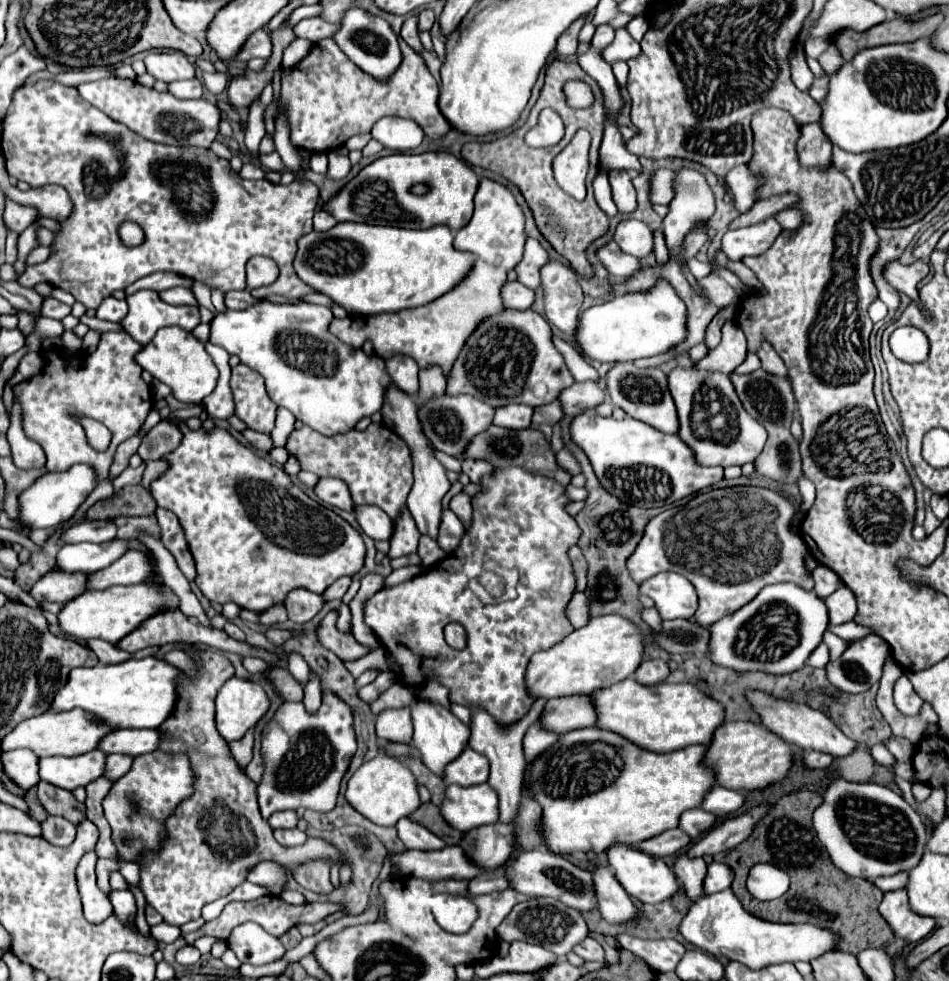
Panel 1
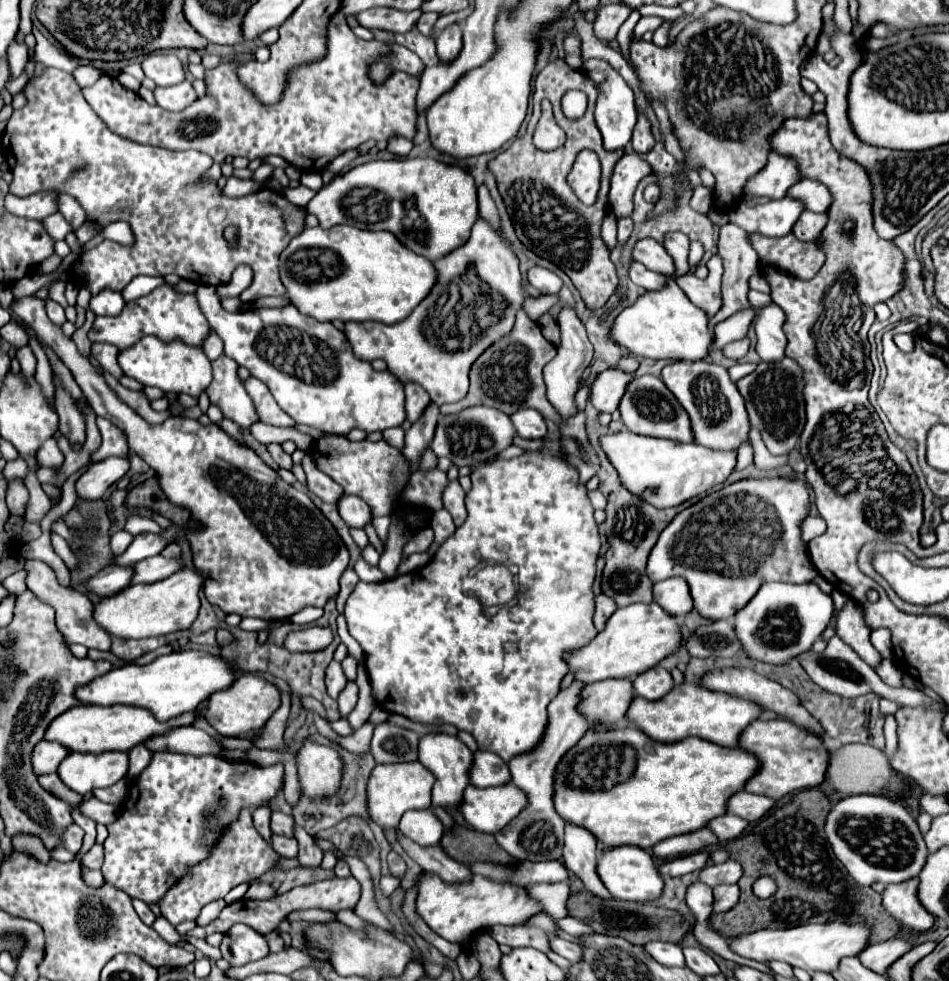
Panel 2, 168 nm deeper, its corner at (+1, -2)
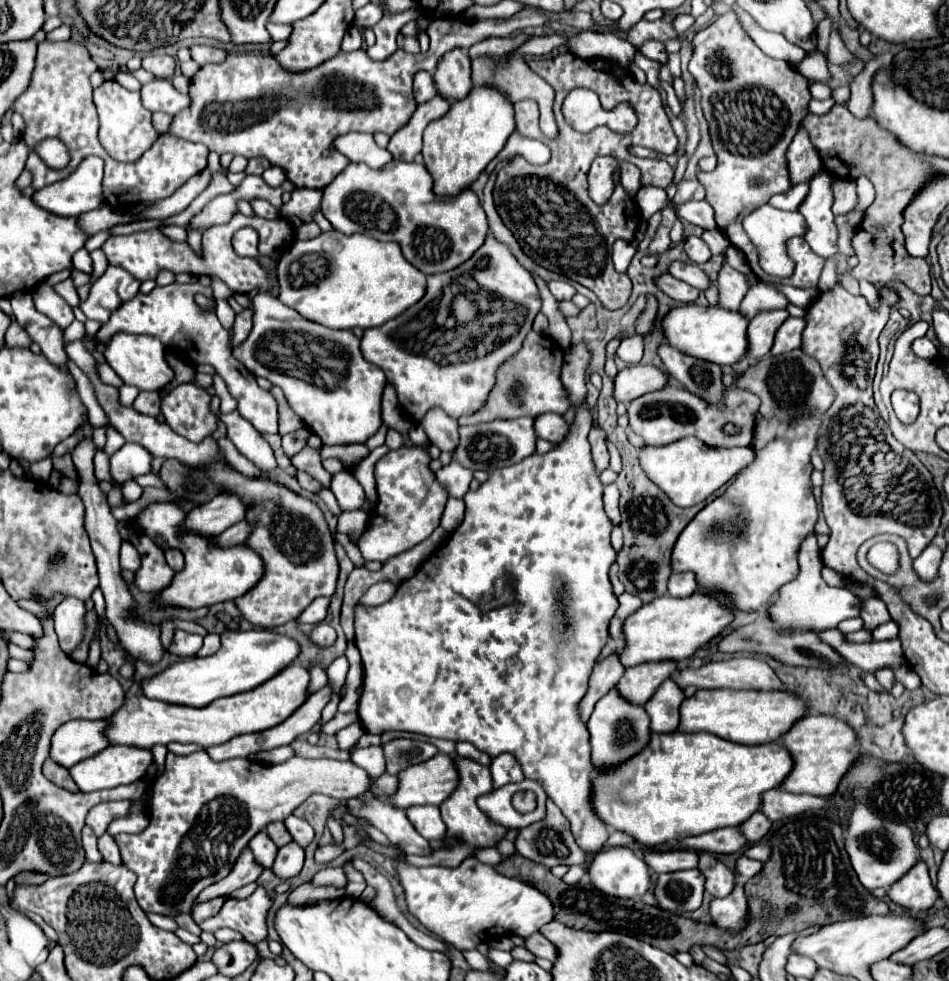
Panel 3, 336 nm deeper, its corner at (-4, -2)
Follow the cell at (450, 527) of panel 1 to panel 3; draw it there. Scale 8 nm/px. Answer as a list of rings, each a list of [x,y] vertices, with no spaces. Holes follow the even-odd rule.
[[[449,499],[441,517],[441,527],[449,533],[455,531],[463,521],[463,513],[465,513],[465,503],[461,499]]]

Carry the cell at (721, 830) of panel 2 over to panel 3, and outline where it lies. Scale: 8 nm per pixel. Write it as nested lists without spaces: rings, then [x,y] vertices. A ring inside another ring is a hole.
[[[753,813],[745,823],[739,825],[739,831],[743,833],[743,837],[749,841],[749,843],[757,843],[765,837],[765,833],[769,831],[771,827],[771,821],[763,815],[763,813]]]

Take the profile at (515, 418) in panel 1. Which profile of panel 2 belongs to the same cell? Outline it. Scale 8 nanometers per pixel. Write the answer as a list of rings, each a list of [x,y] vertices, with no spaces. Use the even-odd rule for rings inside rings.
[[[522,409],[516,411],[514,415],[510,415],[518,437],[522,439],[544,439],[548,433],[546,421],[542,419],[542,415],[534,409]]]

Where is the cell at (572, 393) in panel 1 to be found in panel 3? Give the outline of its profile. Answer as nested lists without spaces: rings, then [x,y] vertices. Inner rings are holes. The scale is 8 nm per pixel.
[[[631,365],[617,373],[613,397],[617,403],[631,403],[633,399],[641,397],[643,393],[657,391],[659,387],[667,385],[665,373],[653,365]]]

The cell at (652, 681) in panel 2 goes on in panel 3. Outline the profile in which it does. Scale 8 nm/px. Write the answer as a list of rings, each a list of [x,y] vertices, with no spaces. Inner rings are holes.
[[[669,677],[665,679],[655,695],[643,705],[647,715],[651,717],[651,731],[655,733],[673,733],[679,723],[679,705],[683,701],[681,687]]]

